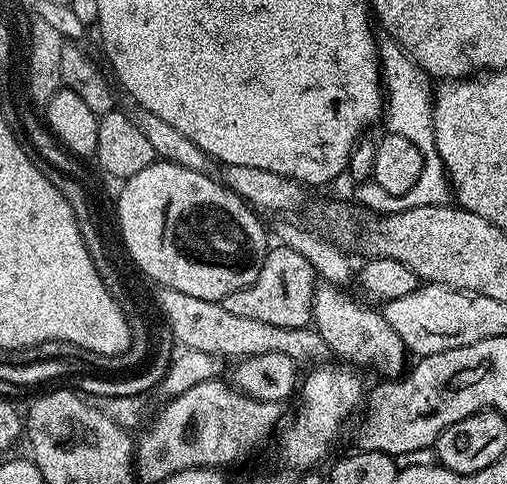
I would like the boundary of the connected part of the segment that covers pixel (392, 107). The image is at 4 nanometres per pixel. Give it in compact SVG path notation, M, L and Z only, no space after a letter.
M387 36L381 37L378 42L380 51L380 76L384 92L383 125L387 133L406 136L410 144L422 152L422 176L418 176L418 184L410 188L397 198L375 196L366 202L367 209L383 216L402 212L410 208L423 206L438 206L447 203L450 198L450 183L448 173L444 171L444 161L438 156L438 148L434 144L434 128L432 127L432 99L434 97L434 82L430 75L407 54L400 45Z

